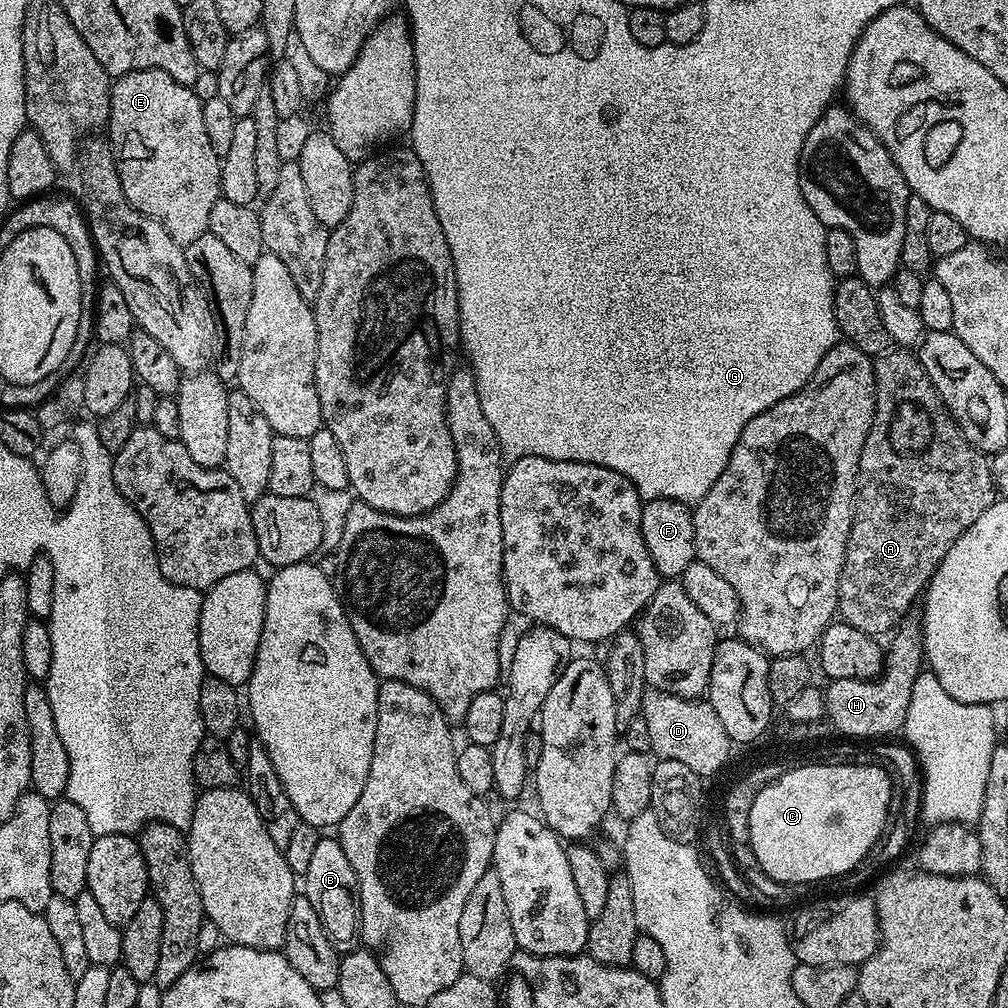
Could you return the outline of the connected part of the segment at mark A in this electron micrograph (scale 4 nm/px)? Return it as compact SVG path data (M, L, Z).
M899 346L893 347L885 352L883 356L875 357L874 378L876 379L876 417L872 419L872 429L862 446L862 454L860 455L858 491L854 501L850 538L846 542L846 558L842 566L842 578L838 586L838 598L840 599L838 616L843 623L862 630L868 636L880 638L883 637L883 632L889 631L888 633L891 633L907 617L904 615L907 614L908 607L915 600L917 603L918 597L927 589L929 580L938 570L942 558L946 558L950 546L954 546L954 542L958 537L966 530L970 530L970 526L974 526L974 522L978 522L978 518L982 518L984 511L991 504L996 503L998 493L994 486L994 478L990 474L989 457L977 450L960 433L960 427L953 420L952 413L945 408L938 390L932 385L926 370L920 365L919 355Z

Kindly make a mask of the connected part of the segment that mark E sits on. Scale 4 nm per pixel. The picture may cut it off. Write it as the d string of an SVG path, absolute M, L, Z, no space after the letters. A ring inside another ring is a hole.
M147 68L134 70L112 80L110 114L106 135L116 153L116 169L122 190L132 208L156 220L174 238L174 242L187 246L194 238L208 231L210 209L220 195L220 155L210 146L206 125L202 122L204 101L199 100L191 86L178 82L166 70Z

